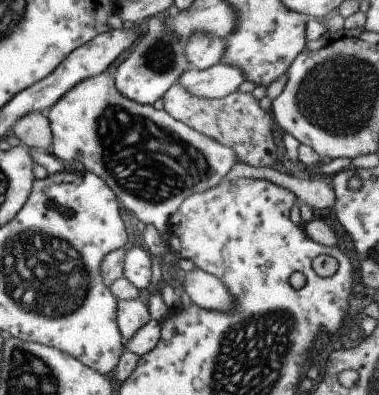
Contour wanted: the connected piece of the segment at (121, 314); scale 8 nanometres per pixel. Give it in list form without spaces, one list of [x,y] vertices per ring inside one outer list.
[[[140,298],[118,302],[117,325],[124,341],[130,341],[150,320],[150,311]]]

